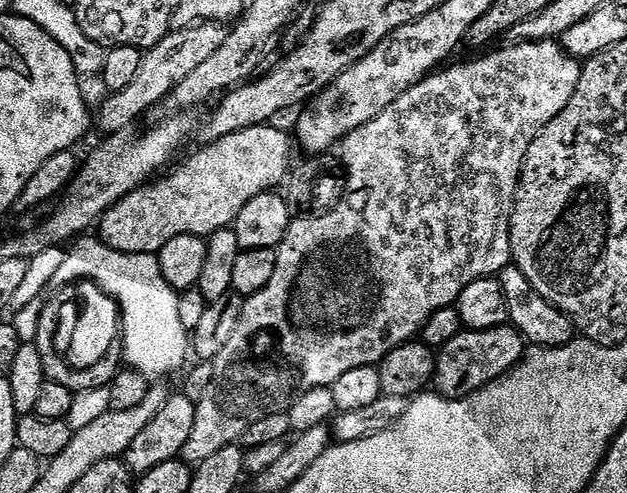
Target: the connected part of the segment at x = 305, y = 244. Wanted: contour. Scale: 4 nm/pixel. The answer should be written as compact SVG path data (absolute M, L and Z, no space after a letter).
M543 39L537 43L516 41L511 45L513 47L504 47L501 51L494 51L470 63L462 63L458 67L448 65L437 70L422 82L409 87L406 93L399 95L368 124L343 138L338 151L344 154L344 167L348 170L348 192L345 193L344 200L321 223L289 222L288 231L276 251L276 268L274 277L270 277L270 285L266 285L262 293L254 293L244 299L244 308L238 317L238 329L234 329L226 349L222 349L222 353L218 353L214 360L216 375L213 378L210 401L196 405L194 433L190 433L190 441L186 441L182 456L185 463L201 463L206 461L206 457L218 453L218 449L239 444L246 429L250 429L254 421L262 421L262 417L270 417L274 413L288 412L296 396L310 389L331 387L334 381L338 381L338 377L342 377L342 373L350 373L350 369L379 364L395 347L415 340L432 314L453 306L464 287L479 279L499 276L512 263L510 229L524 158L538 133L542 133L542 129L546 129L546 125L550 125L550 121L554 121L554 117L558 117L558 113L570 105L570 97L574 97L578 89L582 63L569 55L555 39Z

